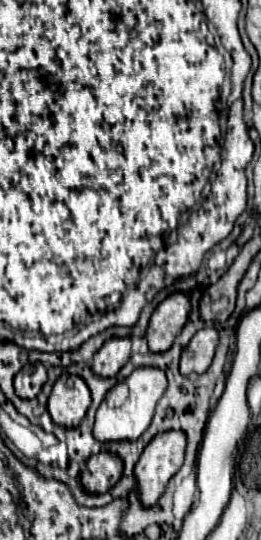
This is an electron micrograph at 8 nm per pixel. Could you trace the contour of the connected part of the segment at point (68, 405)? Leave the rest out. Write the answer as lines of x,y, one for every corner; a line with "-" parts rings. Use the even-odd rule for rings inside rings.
62,374
48,398
48,412
56,426
78,426
90,406
90,390
86,382
72,374

